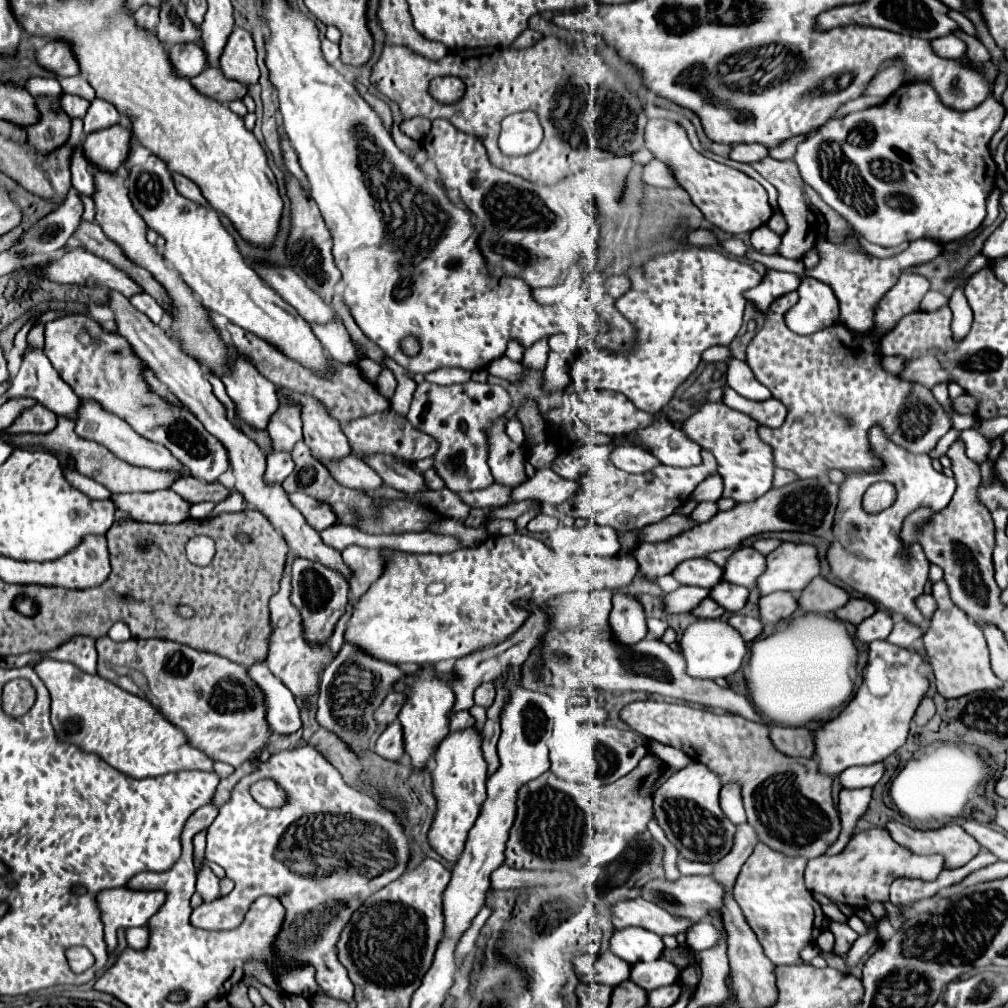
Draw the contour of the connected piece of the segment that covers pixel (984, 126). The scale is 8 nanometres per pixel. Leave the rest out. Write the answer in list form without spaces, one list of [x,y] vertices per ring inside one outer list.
[[[904,84],[882,106],[854,112],[840,120],[832,118],[818,132],[810,134],[798,144],[794,156],[798,166],[794,160],[778,162],[768,156],[758,164],[752,164],[752,168],[778,190],[778,204],[788,224],[780,238],[782,242],[778,254],[800,260],[808,250],[814,248],[818,240],[818,220],[804,204],[804,180],[822,196],[828,206],[846,218],[852,228],[872,244],[898,246],[902,242],[920,238],[946,244],[946,240],[966,236],[966,232],[978,228],[978,224],[982,224],[986,218],[986,198],[992,192],[998,174],[988,144],[994,132],[1000,128],[1004,114],[1004,106],[998,104],[994,96],[970,112],[958,112],[940,104],[938,94],[930,84]]]

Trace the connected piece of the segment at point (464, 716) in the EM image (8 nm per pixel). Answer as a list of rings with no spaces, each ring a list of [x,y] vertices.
[[[460,710],[460,712],[454,712],[452,714],[452,720],[450,720],[450,732],[458,730],[458,728],[470,728],[474,726],[476,720],[474,716],[470,714],[470,710]]]

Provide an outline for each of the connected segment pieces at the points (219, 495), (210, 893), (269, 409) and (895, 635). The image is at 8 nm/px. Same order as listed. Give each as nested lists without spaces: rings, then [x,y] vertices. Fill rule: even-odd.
[[[182,478],[178,480],[178,484],[174,484],[172,488],[174,492],[182,494],[184,500],[190,500],[190,502],[204,502],[204,500],[212,500],[212,502],[222,502],[224,498],[228,498],[228,494],[232,492],[230,488],[226,488],[224,484],[220,482],[204,482],[204,480],[198,480],[198,478]]]
[[[204,862],[202,870],[200,870],[200,874],[198,874],[198,880],[196,880],[196,894],[200,894],[204,902],[214,902],[214,900],[218,900],[218,898],[220,898],[218,882],[220,882],[220,880],[210,872],[210,868],[208,868],[206,862]]]
[[[240,356],[228,366],[220,380],[228,396],[236,402],[240,416],[252,424],[252,428],[266,428],[266,418],[270,418],[278,406],[276,386]]]
[[[898,620],[898,622],[894,624],[892,634],[890,634],[888,638],[892,640],[892,644],[898,644],[898,646],[902,646],[902,648],[910,648],[910,644],[912,644],[916,638],[920,638],[922,634],[924,634],[922,628],[914,626],[914,624],[908,624],[908,620]]]

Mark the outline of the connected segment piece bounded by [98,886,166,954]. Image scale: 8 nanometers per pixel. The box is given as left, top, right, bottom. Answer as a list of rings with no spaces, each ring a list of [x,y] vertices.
[[[124,886],[100,892],[98,904],[104,918],[104,940],[108,954],[112,954],[118,946],[118,928],[144,926],[164,902],[164,890],[132,890]]]

